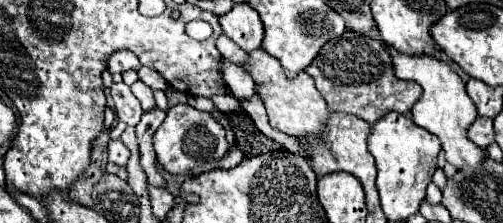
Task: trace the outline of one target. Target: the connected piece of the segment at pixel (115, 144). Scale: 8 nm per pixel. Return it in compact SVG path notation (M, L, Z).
M112 138L112 140L108 142L108 160L110 160L110 162L120 164L120 166L126 166L128 156L130 156L130 152L128 152L128 148L122 144L120 138L116 138L116 140Z

